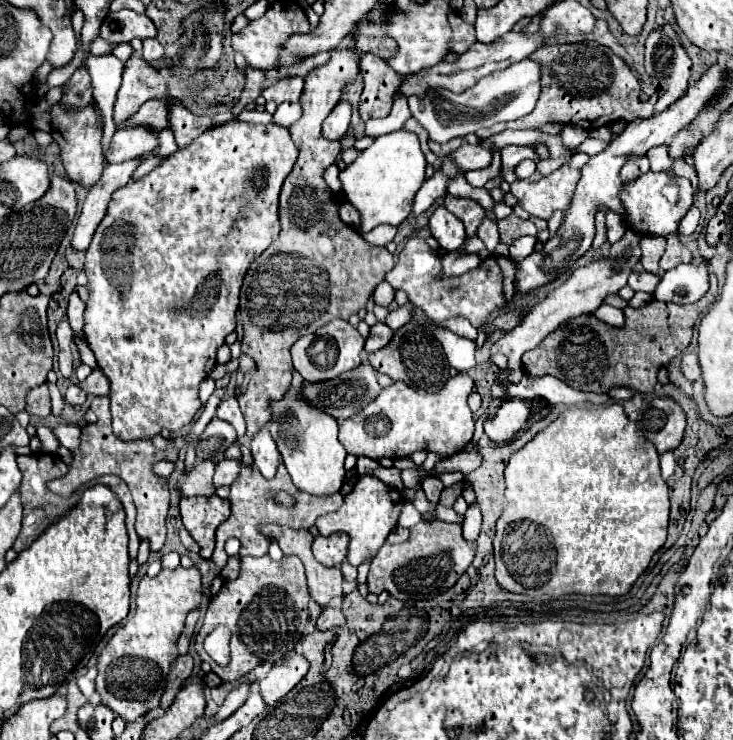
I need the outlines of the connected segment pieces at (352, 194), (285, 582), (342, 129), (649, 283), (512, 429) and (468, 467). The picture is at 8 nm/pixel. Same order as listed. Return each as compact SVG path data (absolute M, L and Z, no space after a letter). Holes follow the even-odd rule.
M395 131L381 135L371 147L359 153L359 157L341 171L343 193L347 201L361 213L361 231L369 233L381 223L399 225L407 219L415 193L425 181L425 155L419 149L419 137L411 131Z
M269 555L241 557L239 577L233 581L225 581L221 591L211 599L203 627L195 637L195 649L199 657L211 665L211 671L217 673L223 681L235 681L239 677L245 677L255 665L271 661L275 657L283 657L297 647L299 637L309 621L307 603L309 591L301 559L285 557L283 563L275 563L269 559ZM219 625L225 625L231 631L229 665L217 665L203 649L205 637Z
M341 99L337 107L331 111L331 115L325 119L323 135L327 139L341 139L349 129L349 121L351 121L351 103Z
M633 271L629 275L629 287L633 291L647 291L647 293L653 293L655 287L659 283L659 277L653 275L653 273L647 273L647 271Z
M503 399L493 415L485 419L485 433L495 445L507 445L513 437L525 431L531 415L529 401L525 399Z
M473 449L473 451L469 451L469 453L461 451L461 453L457 453L457 455L449 457L449 459L441 459L441 461L437 461L435 467L431 469L431 473L461 471L461 473L465 475L465 473L473 471L477 465L481 465L481 455L477 453L477 449Z

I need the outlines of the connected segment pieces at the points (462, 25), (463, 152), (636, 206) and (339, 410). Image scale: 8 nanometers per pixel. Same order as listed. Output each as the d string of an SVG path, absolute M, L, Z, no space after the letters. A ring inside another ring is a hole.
M451 11L449 23L451 23L451 27L453 27L451 51L455 51L455 53L467 51L467 49L477 41L477 39L475 39L475 27L469 25L469 23L465 23L457 11Z
M463 143L457 151L451 153L455 163L461 167L461 171L471 171L471 169L483 169L491 165L491 149L485 149L481 145L469 145Z
M649 171L645 175L639 175L633 181L623 183L621 189L619 189L619 199L621 199L623 209L625 209L625 223L631 231L637 231L637 235L667 237L669 233L677 231L679 221L683 219L683 215L693 205L693 189L691 189L691 181L685 179L685 177L677 177L677 175L669 175L669 173L651 173ZM669 181L675 181L677 187L679 187L677 203L669 203L663 195L663 187L669 185Z
M363 361L363 365L347 371L345 381L343 381L343 377L335 377L331 381L321 381L321 383L305 381L301 387L301 395L309 405L325 411L327 415L333 415L335 419L347 419L347 417L355 415L357 411L361 411L361 405L367 407L379 395L379 391L381 391L381 387L377 383L377 371L369 365L369 361Z

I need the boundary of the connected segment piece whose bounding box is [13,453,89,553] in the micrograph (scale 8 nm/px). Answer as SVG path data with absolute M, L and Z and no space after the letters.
M33 453L33 455L21 455L17 457L17 463L19 463L19 469L23 473L23 489L21 489L21 501L23 501L23 529L17 537L17 541L13 543L13 551L23 551L27 549L35 539L37 535L41 535L45 531L45 527L57 517L57 515L63 515L69 507L73 507L79 499L79 495L89 487L87 485L81 485L69 499L49 491L47 483L51 479L57 479L57 477L63 477L67 473L67 465L61 461L59 455L51 455L51 453Z

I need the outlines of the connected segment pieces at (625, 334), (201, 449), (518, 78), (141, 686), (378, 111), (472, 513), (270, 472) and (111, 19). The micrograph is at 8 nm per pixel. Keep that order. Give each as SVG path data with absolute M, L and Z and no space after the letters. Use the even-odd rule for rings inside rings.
M709 271L711 287L693 305L677 305L677 303L661 303L651 301L645 307L624 309L625 325L613 327L599 321L593 313L579 315L577 319L569 319L557 327L557 331L549 333L533 351L523 355L523 369L529 375L553 375L573 389L605 393L613 387L627 387L639 393L651 393L657 385L659 367L667 365L675 355L683 353L683 349L691 343L693 325L699 313L703 313L717 297L717 279L715 273ZM615 365L625 365L625 375L615 379Z
M213 417L195 445L197 457L199 459L221 459L217 455L223 455L225 449L235 441L237 441L237 433L233 431L233 427L229 427L229 423L225 423L223 419Z
M523 59L503 71L493 71L491 75L479 79L473 87L461 93L437 87L425 91L423 97L409 97L409 109L411 115L427 129L429 139L437 143L447 143L453 137L465 137L483 127L513 121L533 111L539 97L539 79L539 65L535 61Z
M177 567L173 571L161 569L161 573L157 577L145 575L141 579L139 591L137 591L135 617L131 621L127 621L121 629L117 629L117 633L109 639L109 643L105 645L105 649L101 651L101 655L97 659L99 675L95 679L95 689L99 693L103 705L107 705L111 711L115 711L125 721L135 721L135 719L143 717L145 713L159 707L161 695L165 693L169 667L171 667L173 659L177 657L177 639L179 639L179 635L185 627L185 617L191 609L201 605L201 599L203 599L203 595L201 595L201 573L199 573L197 567L191 567L191 569Z
M361 53L361 75L365 79L365 89L359 99L361 119L387 117L393 97L406 76L397 75L381 57L371 53Z
M475 501L473 505L469 505L467 513L465 513L465 521L463 521L463 537L467 541L475 541L481 529L481 509L479 503Z
M259 427L257 435L253 435L251 453L253 453L253 465L261 471L261 475L265 479L273 479L277 465L281 461L281 455L267 427Z
M131 9L111 11L105 17L105 23L101 25L101 33L99 33L99 37L103 37L109 43L127 43L135 37L147 39L155 35L157 35L157 29L153 21L147 15L139 15Z

